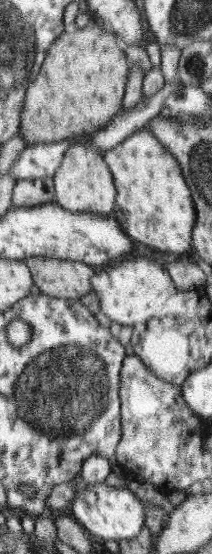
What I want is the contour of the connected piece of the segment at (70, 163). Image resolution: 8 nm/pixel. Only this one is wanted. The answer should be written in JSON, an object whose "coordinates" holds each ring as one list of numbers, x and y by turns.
{"coordinates":[[76,141,64,153,53,176,57,188,55,203,70,212,88,212,104,216,112,216,116,200,116,187,112,173,104,157,94,151,86,141]]}

